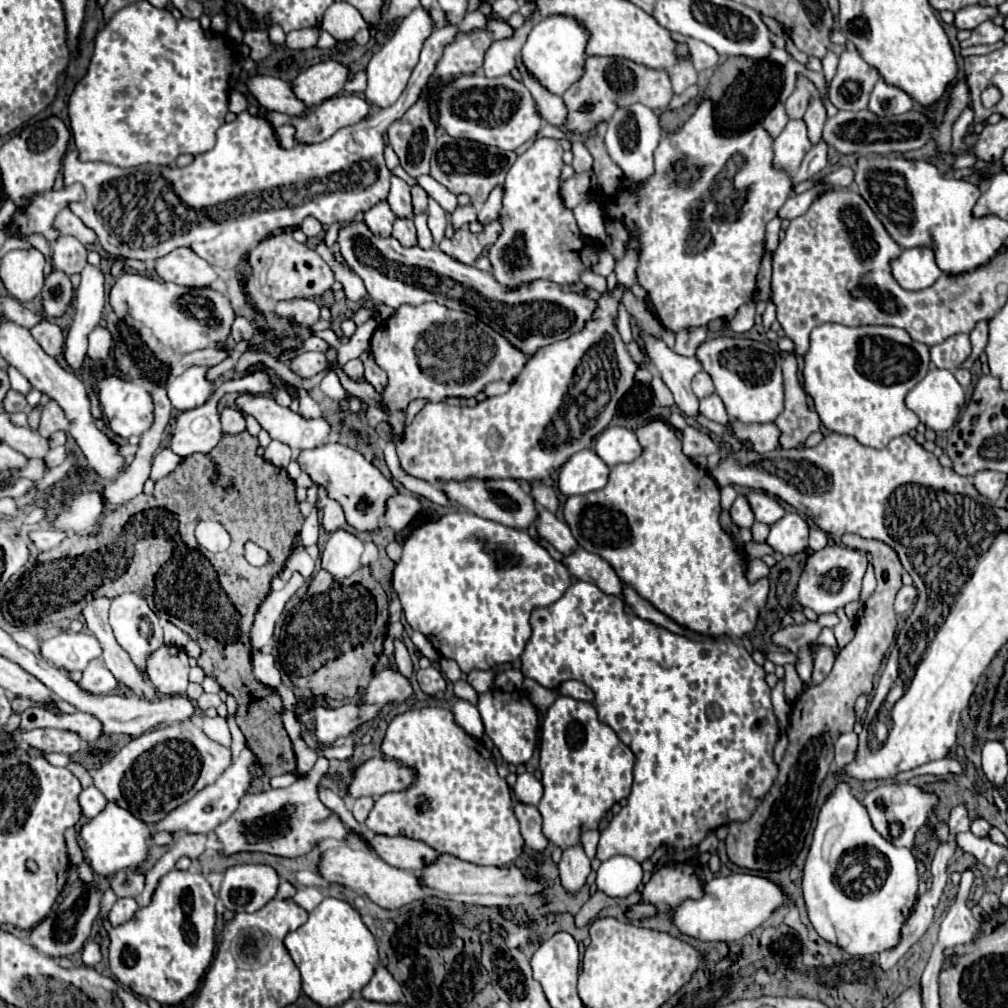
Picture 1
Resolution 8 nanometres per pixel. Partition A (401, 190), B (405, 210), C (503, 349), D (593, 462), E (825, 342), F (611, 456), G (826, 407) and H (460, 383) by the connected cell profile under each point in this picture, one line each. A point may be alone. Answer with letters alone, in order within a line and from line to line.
A B
C H
D
E G
F

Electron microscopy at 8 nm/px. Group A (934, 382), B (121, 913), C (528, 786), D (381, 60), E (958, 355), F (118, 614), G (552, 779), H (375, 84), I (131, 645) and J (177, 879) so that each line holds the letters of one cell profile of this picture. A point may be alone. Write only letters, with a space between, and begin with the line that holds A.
A
B
C
D H
E
F I
G
J

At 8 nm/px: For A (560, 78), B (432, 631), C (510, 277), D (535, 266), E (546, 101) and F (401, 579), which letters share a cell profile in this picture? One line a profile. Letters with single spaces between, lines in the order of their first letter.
A
B F
C D
E

